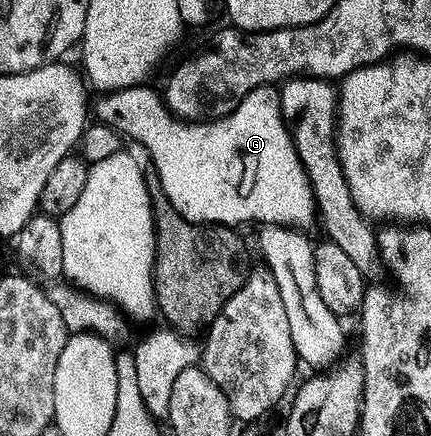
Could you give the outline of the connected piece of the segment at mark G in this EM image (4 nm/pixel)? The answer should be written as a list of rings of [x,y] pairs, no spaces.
[[[140,84],[138,86],[126,86],[123,90],[109,90],[98,95],[99,99],[93,102],[93,118],[98,125],[111,126],[120,135],[132,138],[135,142],[140,142],[147,149],[150,165],[154,166],[155,171],[159,173],[161,180],[161,188],[165,192],[165,196],[169,196],[169,200],[173,204],[173,208],[177,208],[177,212],[181,212],[181,216],[185,216],[190,222],[198,222],[200,224],[218,224],[220,226],[238,227],[238,222],[255,222],[254,224],[266,224],[269,226],[290,226],[292,228],[308,228],[307,226],[316,225],[317,211],[315,209],[315,193],[311,191],[309,184],[309,176],[305,172],[305,168],[301,164],[301,160],[297,156],[297,148],[291,139],[291,133],[287,131],[287,125],[283,123],[283,113],[281,112],[281,104],[279,103],[279,92],[275,86],[258,86],[253,88],[253,92],[249,92],[237,104],[237,108],[233,112],[229,112],[223,118],[214,120],[180,120],[175,117],[167,108],[167,103],[155,90],[150,90],[150,85]]]

